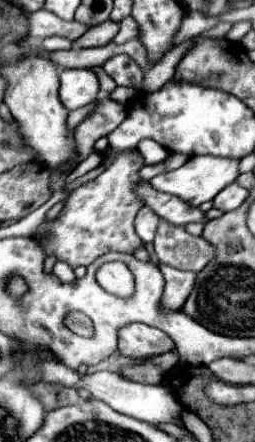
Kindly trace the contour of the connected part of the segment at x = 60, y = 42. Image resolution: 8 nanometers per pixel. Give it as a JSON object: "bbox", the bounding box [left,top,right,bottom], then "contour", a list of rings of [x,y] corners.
{"bbox":[43,36,72,52],"contour":[[[51,36],[43,41],[43,47],[50,52],[68,50],[72,47],[72,42],[61,36]]]}

